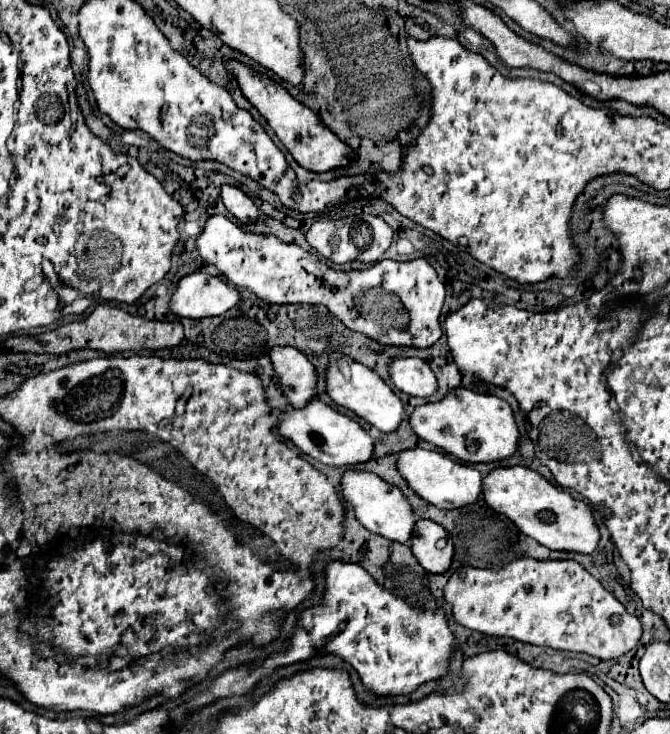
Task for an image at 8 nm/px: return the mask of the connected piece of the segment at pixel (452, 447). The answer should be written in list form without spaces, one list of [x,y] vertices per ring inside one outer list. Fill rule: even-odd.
[[[454,388],[438,402],[428,402],[428,404],[416,406],[414,412],[408,418],[408,424],[410,424],[412,432],[418,438],[426,440],[432,446],[442,448],[446,454],[450,454],[450,456],[454,456],[462,462],[474,462],[474,464],[476,462],[494,462],[494,460],[508,458],[510,454],[516,452],[518,440],[520,440],[520,432],[518,432],[518,426],[512,418],[510,406],[504,400],[496,398],[496,396],[478,394],[478,392],[472,392],[468,388]]]

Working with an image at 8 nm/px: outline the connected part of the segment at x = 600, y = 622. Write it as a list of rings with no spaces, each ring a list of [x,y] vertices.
[[[520,558],[520,560],[512,560],[508,564],[504,564],[500,570],[490,570],[490,568],[472,568],[472,566],[460,566],[448,580],[448,584],[444,586],[444,600],[452,606],[452,616],[454,620],[470,630],[488,634],[488,636],[508,636],[520,642],[528,642],[528,644],[536,644],[536,646],[548,646],[548,648],[556,648],[556,650],[570,650],[570,652],[584,652],[590,654],[594,658],[600,660],[614,660],[620,654],[632,650],[642,634],[642,626],[640,620],[632,614],[626,612],[626,608],[612,596],[612,592],[608,592],[590,572],[586,572],[578,562],[574,560],[534,560],[534,558]]]

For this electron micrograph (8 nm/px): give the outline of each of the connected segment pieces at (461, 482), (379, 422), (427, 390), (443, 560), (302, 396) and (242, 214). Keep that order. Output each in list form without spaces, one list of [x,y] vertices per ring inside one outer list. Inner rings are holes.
[[[422,448],[402,450],[398,454],[396,468],[406,480],[408,488],[436,508],[460,508],[460,506],[472,504],[478,500],[482,492],[482,474],[478,470],[468,468],[460,462],[454,462],[452,458],[434,450],[422,450]]]
[[[348,356],[330,358],[328,368],[326,368],[326,394],[338,406],[352,410],[358,418],[366,420],[370,426],[382,432],[396,430],[398,424],[404,420],[404,406],[400,398],[392,392],[392,388],[378,374],[374,374],[368,366],[358,364]]]
[[[394,358],[388,364],[392,384],[410,396],[430,396],[436,390],[436,378],[430,366],[420,358]]]
[[[418,520],[416,534],[412,534],[408,546],[424,570],[428,570],[432,574],[442,574],[450,568],[454,546],[452,546],[448,532],[442,526],[438,526],[436,522]],[[440,540],[446,540],[446,544],[442,548],[438,548]]]
[[[274,346],[268,350],[268,358],[290,406],[302,408],[316,396],[316,370],[300,350],[292,346]]]
[[[224,184],[220,188],[220,198],[226,206],[226,210],[230,214],[234,214],[242,224],[248,224],[248,222],[254,222],[258,218],[258,208],[256,204],[236,186],[228,186]]]

